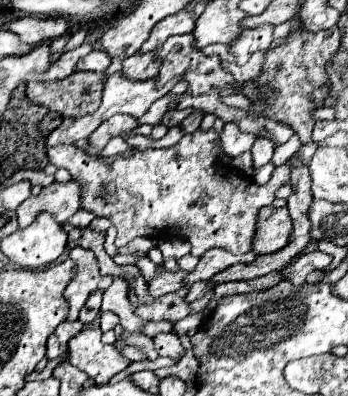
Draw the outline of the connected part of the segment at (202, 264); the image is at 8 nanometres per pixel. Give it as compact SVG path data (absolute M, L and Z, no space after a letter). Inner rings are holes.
M210 249L210 251L206 251L206 255L200 257L196 269L186 275L186 285L190 287L196 281L212 279L216 273L224 271L226 267L236 265L236 263L250 263L250 261L254 261L254 257L256 257L254 251L248 251L244 255L234 255L226 249Z

